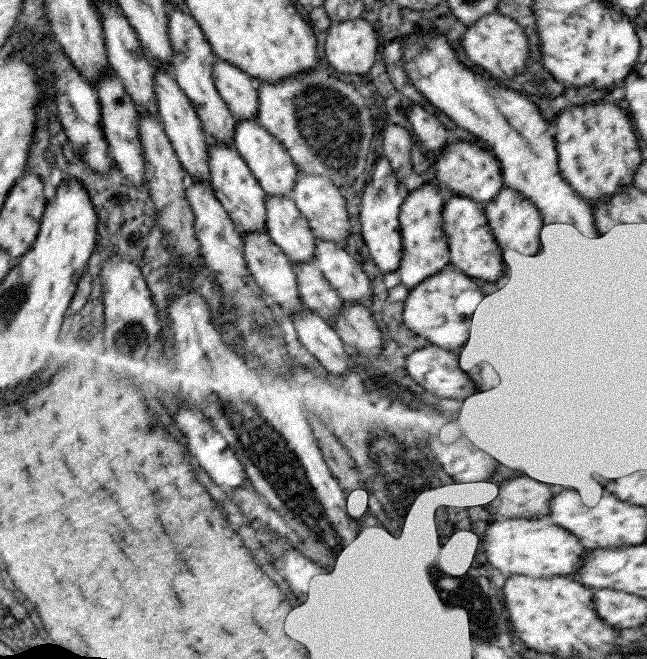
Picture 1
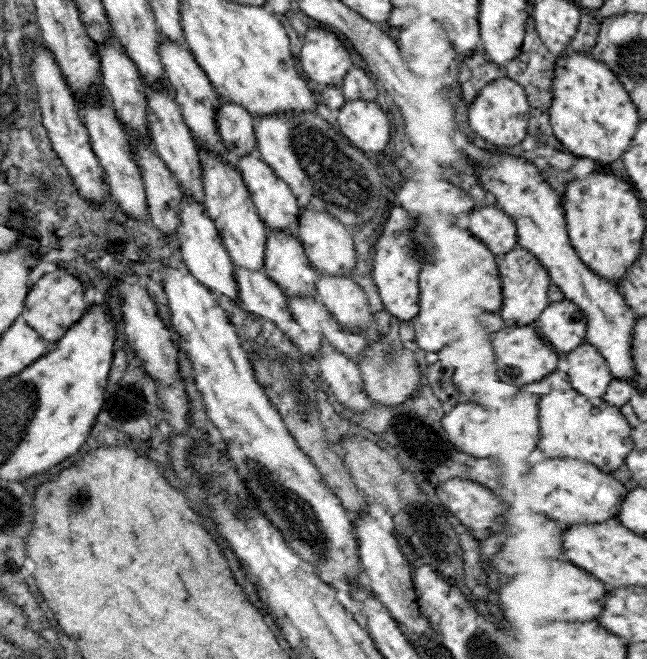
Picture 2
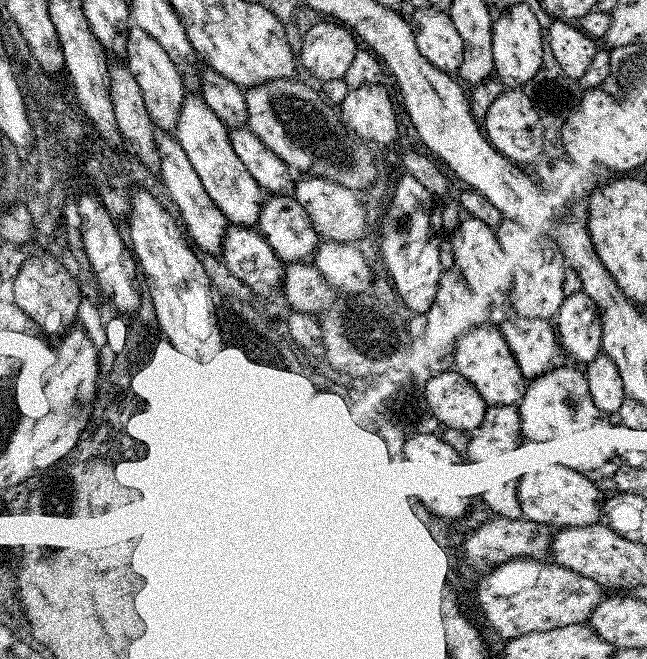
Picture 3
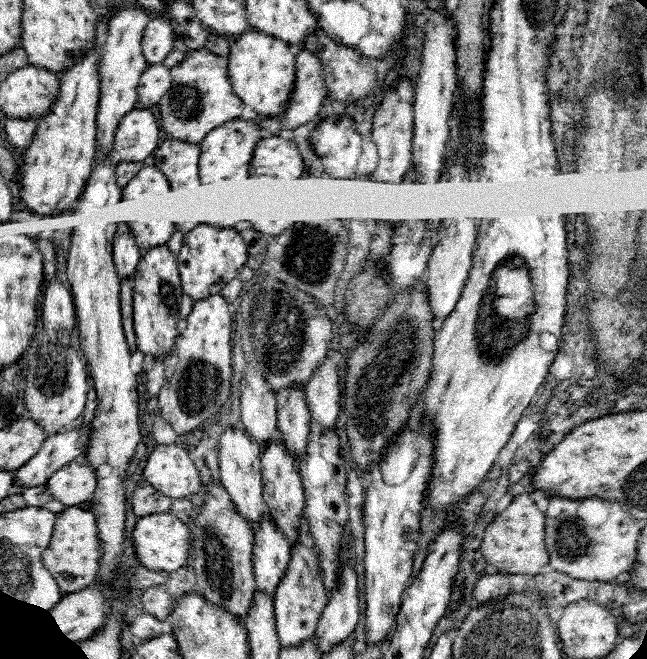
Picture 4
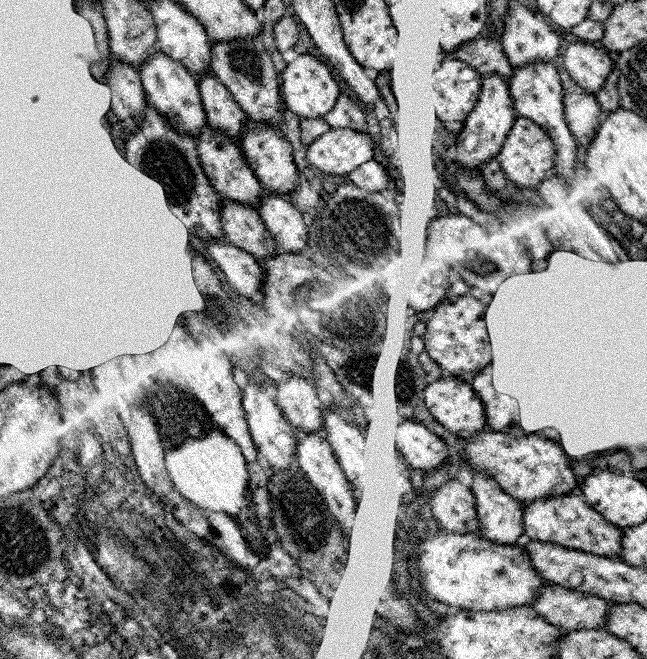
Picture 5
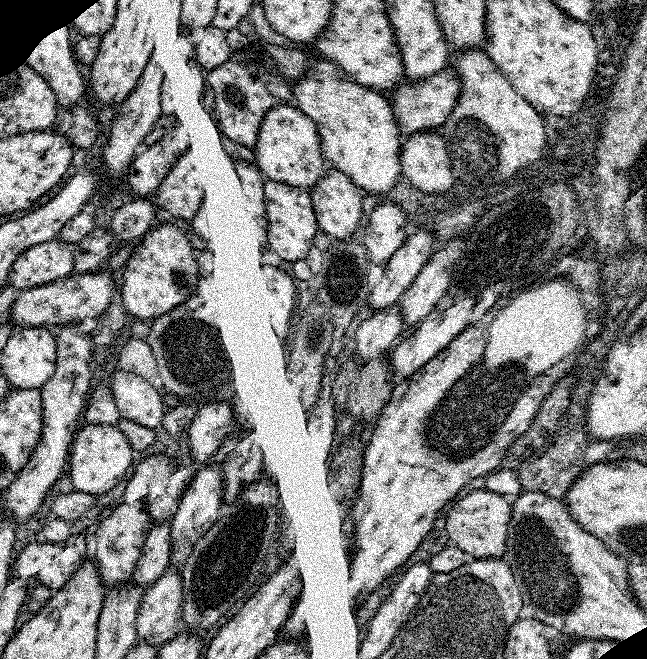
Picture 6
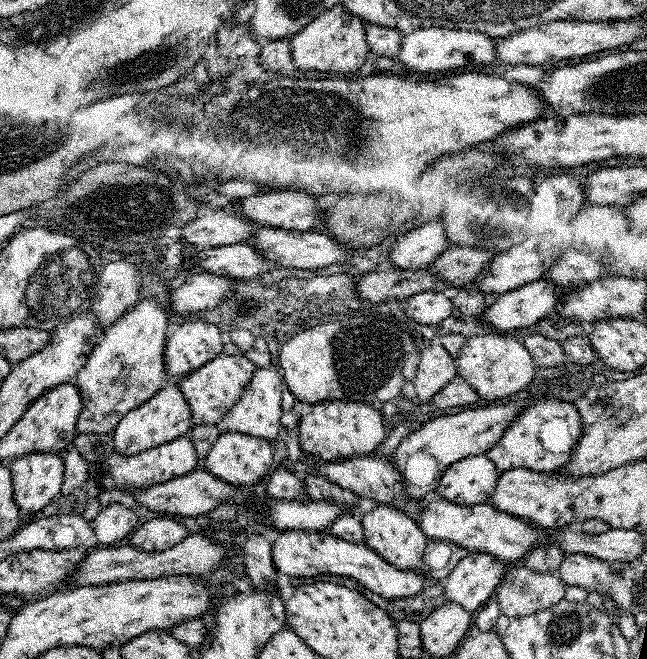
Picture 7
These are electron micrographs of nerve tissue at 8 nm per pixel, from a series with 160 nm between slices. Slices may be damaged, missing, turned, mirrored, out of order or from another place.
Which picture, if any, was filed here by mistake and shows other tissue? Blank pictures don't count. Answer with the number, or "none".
none

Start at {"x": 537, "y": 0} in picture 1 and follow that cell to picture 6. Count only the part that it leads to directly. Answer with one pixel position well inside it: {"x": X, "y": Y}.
{"x": 8, "y": 175}

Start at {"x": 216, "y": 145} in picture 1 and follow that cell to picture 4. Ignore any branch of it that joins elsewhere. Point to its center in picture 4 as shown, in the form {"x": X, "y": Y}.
{"x": 298, "y": 602}

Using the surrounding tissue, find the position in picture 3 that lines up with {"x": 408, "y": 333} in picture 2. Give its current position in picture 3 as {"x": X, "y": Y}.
{"x": 421, "y": 327}

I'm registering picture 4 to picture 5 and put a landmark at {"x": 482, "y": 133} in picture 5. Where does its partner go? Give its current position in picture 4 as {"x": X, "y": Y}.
{"x": 85, "y": 432}

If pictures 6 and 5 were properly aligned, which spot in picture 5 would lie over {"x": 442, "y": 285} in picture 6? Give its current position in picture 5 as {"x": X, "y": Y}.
{"x": 291, "y": 442}

